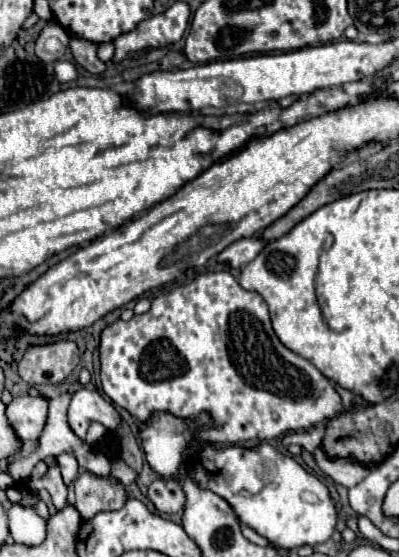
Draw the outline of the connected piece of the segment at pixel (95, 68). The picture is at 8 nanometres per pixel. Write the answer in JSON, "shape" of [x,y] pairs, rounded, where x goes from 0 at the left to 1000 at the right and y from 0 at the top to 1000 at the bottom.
{"shape":[[[190,65],[175,68],[175,90],[180,90],[190,111],[231,133],[256,133],[266,126],[266,115],[246,108],[241,86],[246,83],[221,75],[221,72],[206,72],[206,68],[190,68]]]}

